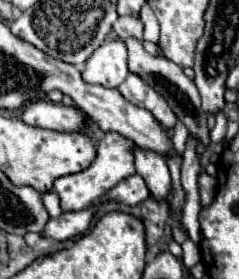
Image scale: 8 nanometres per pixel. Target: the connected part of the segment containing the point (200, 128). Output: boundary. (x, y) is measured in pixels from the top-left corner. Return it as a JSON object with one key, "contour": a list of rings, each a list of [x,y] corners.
{"contour":[[[126,38],[124,40],[126,48],[128,48],[128,70],[132,74],[138,74],[148,86],[154,86],[154,90],[158,90],[158,94],[162,94],[162,98],[166,98],[168,106],[174,110],[176,118],[188,128],[188,132],[198,138],[198,142],[202,142],[204,146],[210,144],[210,128],[208,128],[208,114],[202,110],[200,106],[200,94],[198,88],[194,86],[194,82],[182,72],[182,68],[178,64],[174,64],[172,60],[164,58],[164,56],[152,56],[144,50],[142,42],[136,38]]]}

